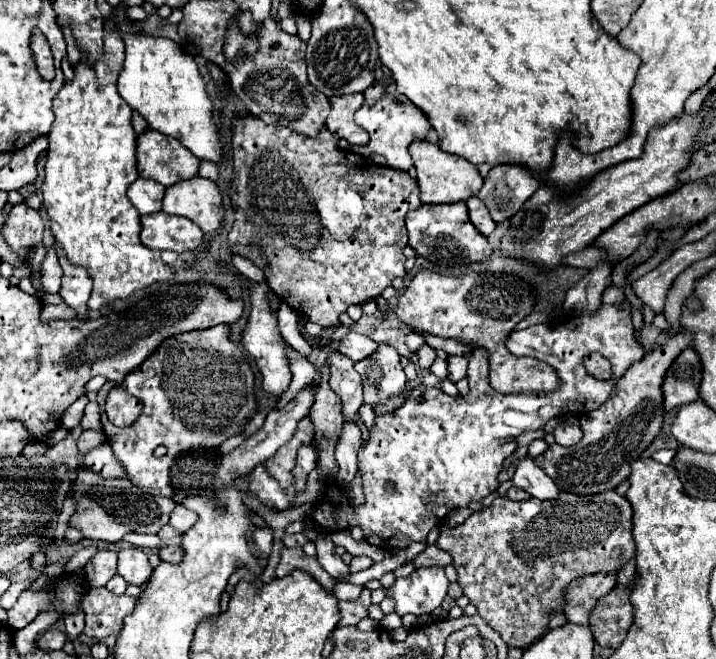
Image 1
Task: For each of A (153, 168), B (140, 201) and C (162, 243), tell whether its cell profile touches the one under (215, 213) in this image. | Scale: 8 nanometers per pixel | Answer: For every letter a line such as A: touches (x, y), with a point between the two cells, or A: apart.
A: touches (182, 180)
B: touches (162, 198)
C: touches (184, 217)

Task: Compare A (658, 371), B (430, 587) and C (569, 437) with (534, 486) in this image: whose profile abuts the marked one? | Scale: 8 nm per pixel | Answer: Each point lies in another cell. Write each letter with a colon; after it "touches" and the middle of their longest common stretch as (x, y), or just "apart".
A: touches (546, 474)
B: apart
C: apart

